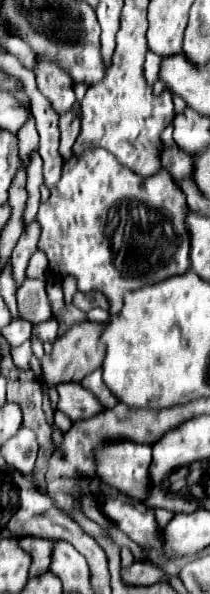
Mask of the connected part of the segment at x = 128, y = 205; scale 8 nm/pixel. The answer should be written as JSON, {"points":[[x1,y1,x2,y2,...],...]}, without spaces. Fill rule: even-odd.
{"points":[[89,148,65,160,61,180,51,188,49,200,39,206,37,222,41,234,37,248,45,252,49,270,55,276,73,276,79,292,103,292,111,306,109,312,115,314,127,290,139,290,189,270,189,238,183,226,185,212,185,196,167,170,151,178,141,178,121,166,111,152],[155,224,159,230,153,232,155,242,149,242,147,236,151,234,149,230,155,230]]}

